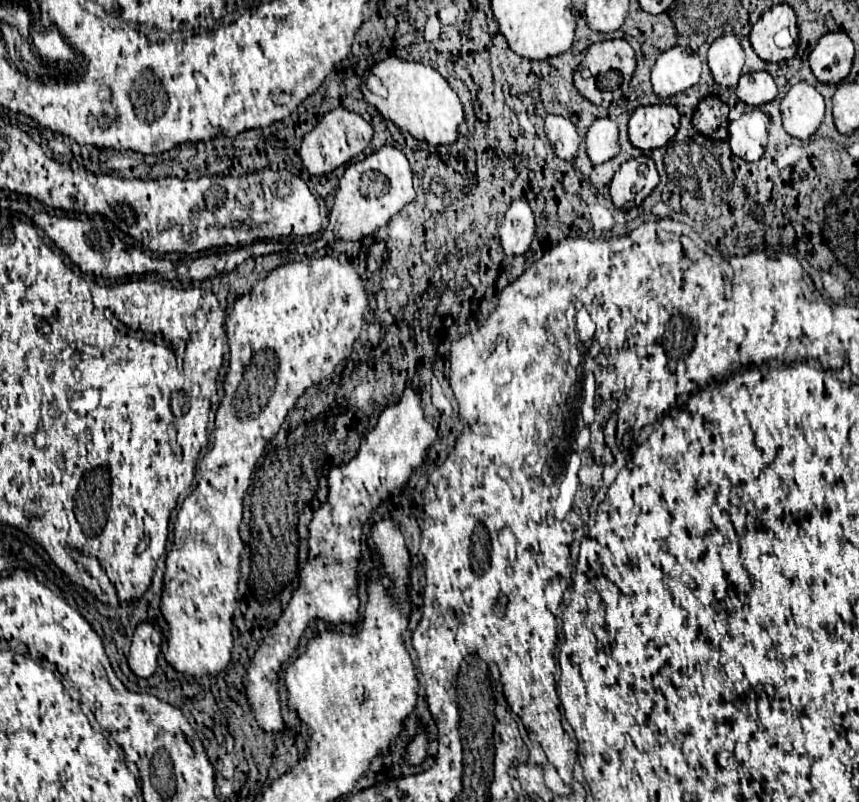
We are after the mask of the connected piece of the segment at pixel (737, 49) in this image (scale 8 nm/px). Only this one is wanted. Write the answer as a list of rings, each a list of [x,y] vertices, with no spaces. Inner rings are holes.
[[[723,35],[715,39],[709,47],[707,61],[715,83],[723,87],[735,87],[745,63],[745,51],[741,47],[741,41],[735,35]]]

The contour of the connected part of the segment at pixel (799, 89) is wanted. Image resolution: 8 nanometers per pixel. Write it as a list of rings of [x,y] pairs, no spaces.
[[[807,81],[795,83],[781,101],[783,127],[797,139],[809,139],[823,121],[825,101],[823,95]]]

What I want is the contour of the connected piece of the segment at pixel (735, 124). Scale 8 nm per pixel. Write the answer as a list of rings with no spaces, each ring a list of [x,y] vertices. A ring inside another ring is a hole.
[[[751,109],[743,113],[737,121],[731,121],[729,125],[731,151],[745,161],[761,159],[767,145],[767,125],[769,117],[761,109]]]

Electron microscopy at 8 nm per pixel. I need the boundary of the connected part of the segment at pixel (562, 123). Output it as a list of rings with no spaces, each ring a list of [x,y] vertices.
[[[547,115],[545,117],[545,133],[555,149],[555,155],[573,161],[579,149],[579,133],[571,119],[561,115]]]

